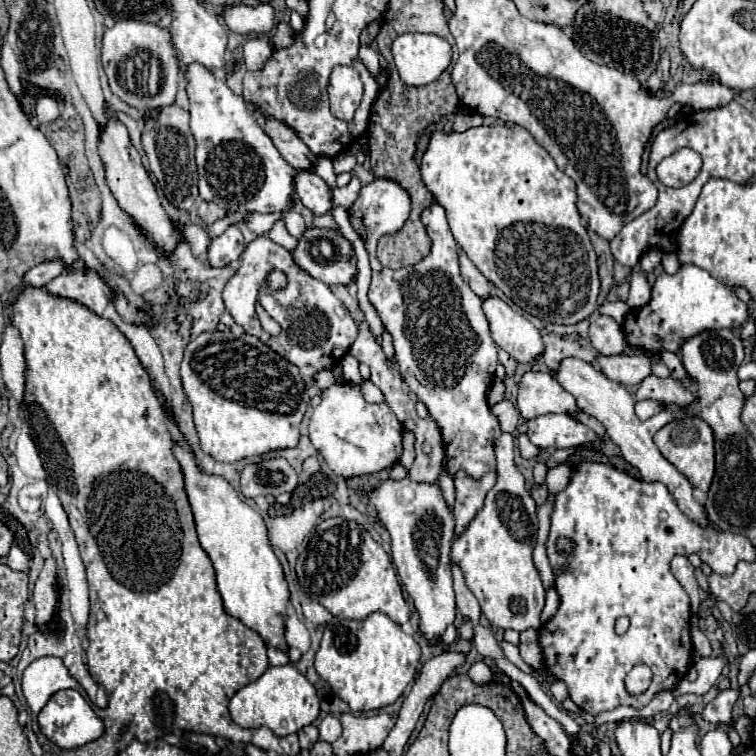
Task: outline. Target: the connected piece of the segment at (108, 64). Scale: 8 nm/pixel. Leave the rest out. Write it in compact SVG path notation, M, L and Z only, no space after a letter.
M118 21L104 31L102 65L112 93L126 105L140 111L152 111L174 103L180 83L180 65L170 29L142 21Z

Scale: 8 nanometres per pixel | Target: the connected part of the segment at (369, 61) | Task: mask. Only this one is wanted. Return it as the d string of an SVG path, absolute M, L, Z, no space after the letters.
M360 47L360 59L362 59L362 63L368 67L368 71L372 73L372 75L378 75L378 69L380 69L380 55L372 49L372 47Z

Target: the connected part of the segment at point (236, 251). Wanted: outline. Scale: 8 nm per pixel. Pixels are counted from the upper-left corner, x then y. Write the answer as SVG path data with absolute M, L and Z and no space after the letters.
M230 225L222 235L214 237L208 247L208 265L226 267L236 261L244 251L244 237L236 225Z

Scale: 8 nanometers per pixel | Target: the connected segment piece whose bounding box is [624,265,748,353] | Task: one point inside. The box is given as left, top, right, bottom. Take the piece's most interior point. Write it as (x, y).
(682, 305)

